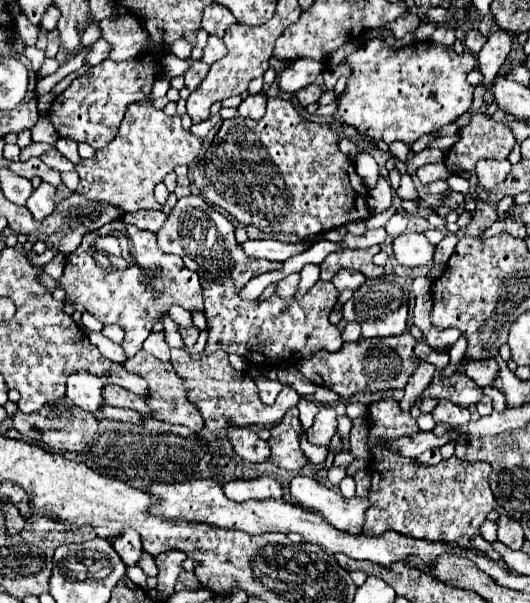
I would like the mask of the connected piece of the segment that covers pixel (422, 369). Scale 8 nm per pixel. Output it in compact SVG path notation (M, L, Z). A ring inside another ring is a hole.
M422 359L418 361L416 371L410 375L408 385L406 385L406 393L404 393L402 401L400 401L402 409L410 409L414 405L414 401L418 399L418 395L430 385L430 381L434 377L434 371L436 371L436 367L432 363L422 361Z

